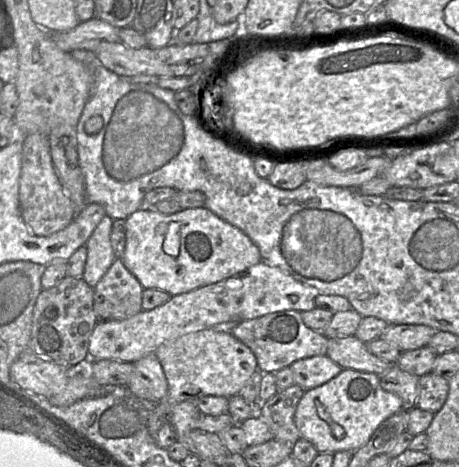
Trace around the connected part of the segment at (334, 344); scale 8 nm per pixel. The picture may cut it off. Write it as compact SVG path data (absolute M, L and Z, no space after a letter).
M355 336L329 339L326 356L328 356L331 360L333 360L343 369L350 368L363 372L375 373L377 375L386 373L392 364L396 364L396 363L389 363L373 355L368 350L366 344Z

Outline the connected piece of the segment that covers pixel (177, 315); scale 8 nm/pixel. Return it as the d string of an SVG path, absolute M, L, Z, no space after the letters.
M261 261L227 280L172 296L166 303L152 310L142 310L124 320L98 321L90 337L89 359L115 359L133 363L154 354L163 343L189 333L208 328L224 328L276 312L305 312L316 308L335 314L352 307L348 299L323 294L315 287L303 284L279 268Z

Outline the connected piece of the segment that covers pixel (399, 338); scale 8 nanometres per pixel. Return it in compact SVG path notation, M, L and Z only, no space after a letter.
M389 325L380 338L403 352L427 346L436 332L426 325Z

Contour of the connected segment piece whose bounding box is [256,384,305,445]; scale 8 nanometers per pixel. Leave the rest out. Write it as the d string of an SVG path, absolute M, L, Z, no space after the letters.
M293 384L256 406L256 414L268 425L273 439L293 445L301 437L294 414L304 392L300 386Z

